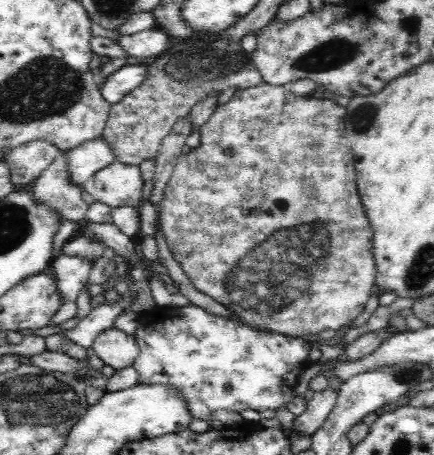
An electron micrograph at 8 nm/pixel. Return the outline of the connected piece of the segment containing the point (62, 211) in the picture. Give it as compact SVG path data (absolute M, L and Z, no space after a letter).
M60 151L56 160L29 188L36 203L48 205L52 211L56 211L62 223L70 221L76 224L80 220L86 220L89 206L82 200L82 186L69 181L65 159L68 151Z

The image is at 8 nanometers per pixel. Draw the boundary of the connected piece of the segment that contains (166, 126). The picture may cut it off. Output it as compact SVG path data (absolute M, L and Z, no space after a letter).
M217 35L212 37L194 36L191 39L184 39L180 42L172 43L168 49L156 57L152 64L147 66L147 75L140 86L136 86L124 98L111 105L108 120L101 137L109 144L115 160L123 163L135 163L139 166L148 158L155 159L158 156L164 136L172 130L178 118L184 118L191 108L200 102L202 98L210 96L212 92L224 92L228 87L244 89L245 87L262 85L263 77L254 66L252 57L245 52L240 45L232 45L220 40Z

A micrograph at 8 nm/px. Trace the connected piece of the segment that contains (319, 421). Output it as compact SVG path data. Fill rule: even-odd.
M330 387L322 392L314 392L305 412L295 418L292 430L298 431L300 436L312 436L320 430L336 404L337 394Z

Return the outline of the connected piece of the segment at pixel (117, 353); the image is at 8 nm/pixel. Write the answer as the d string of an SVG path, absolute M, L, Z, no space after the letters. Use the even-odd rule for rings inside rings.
M113 326L97 336L93 349L99 363L112 366L116 371L133 366L139 355L139 344L135 337L128 336Z

